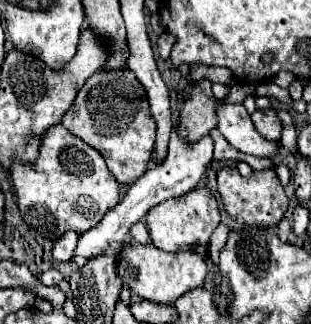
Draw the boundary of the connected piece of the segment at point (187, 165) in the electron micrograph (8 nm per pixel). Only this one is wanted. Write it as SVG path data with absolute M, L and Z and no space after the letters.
M175 93L171 96L171 109L173 128L170 135L170 148L168 148L166 160L164 160L162 164L156 164L154 168L146 170L146 174L144 174L142 178L138 178L138 180L130 186L126 198L124 198L116 208L112 208L112 210L102 218L102 222L100 222L96 228L92 228L92 230L88 230L88 232L84 232L84 234L80 236L78 246L76 246L76 250L74 250L74 258L92 258L92 256L102 254L108 246L112 246L112 244L116 244L116 242L118 242L118 244L126 242L126 240L128 240L128 230L132 228L132 224L136 224L136 222L140 222L140 220L144 218L144 214L148 212L148 208L154 208L156 204L160 204L160 202L164 202L164 200L168 200L168 198L182 196L184 192L190 192L192 188L196 188L196 186L200 184L200 180L202 180L200 176L206 174L206 168L208 168L208 166L212 164L212 160L214 160L214 150L212 150L214 144L212 144L210 136L200 138L196 144L192 144L192 142L184 140L182 136L178 136L176 127L178 125L177 119L180 112L180 102Z

